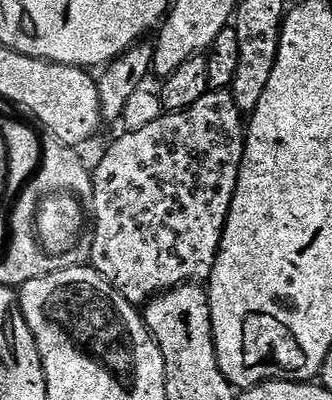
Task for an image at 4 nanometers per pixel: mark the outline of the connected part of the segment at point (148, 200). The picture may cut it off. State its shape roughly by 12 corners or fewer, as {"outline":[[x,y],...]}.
{"outline":[[232,92],[92,166],[91,268],[141,307],[208,282],[245,154]]}

